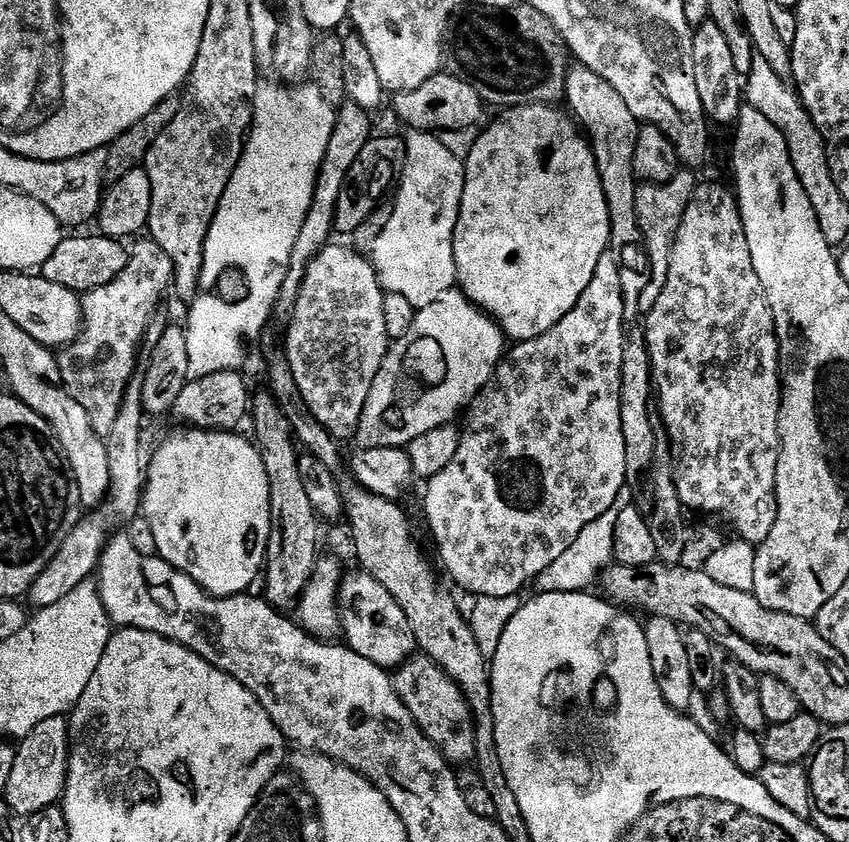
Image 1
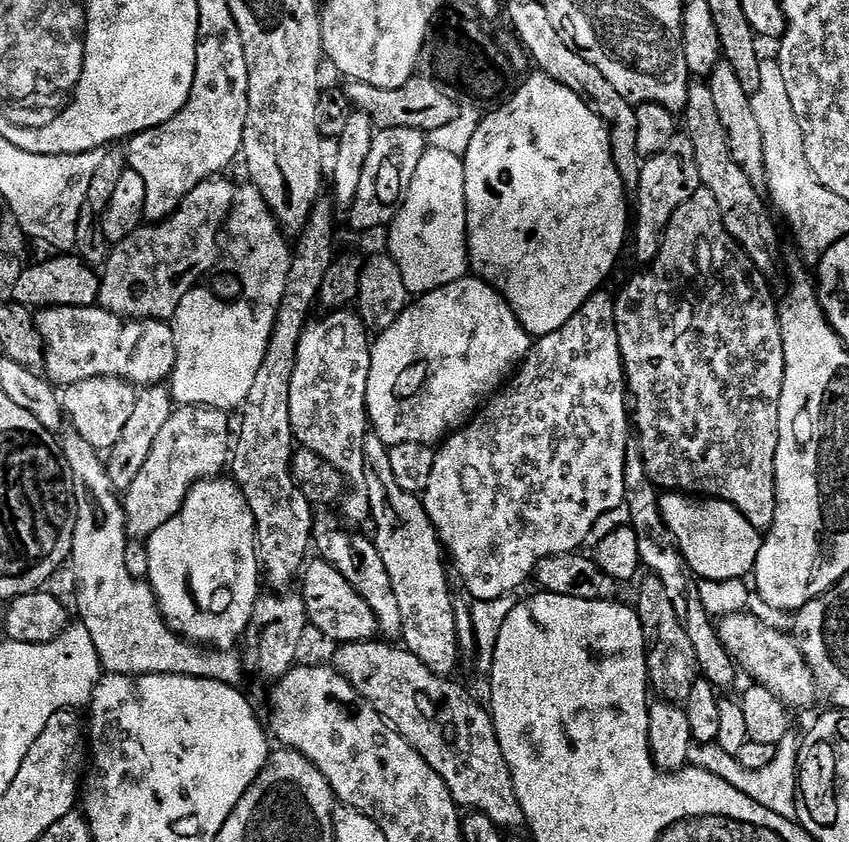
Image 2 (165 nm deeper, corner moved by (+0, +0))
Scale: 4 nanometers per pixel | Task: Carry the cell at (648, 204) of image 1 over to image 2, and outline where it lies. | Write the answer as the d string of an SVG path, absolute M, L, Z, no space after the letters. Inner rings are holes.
M677 134L674 142L662 150L662 154L654 154L644 160L640 171L638 190L634 194L634 240L636 236L636 260L640 266L647 266L658 254L662 238L670 226L670 218L682 206L682 202L690 202L690 198L701 187L700 175L698 174L698 157L694 154L694 142L690 142L687 134Z

